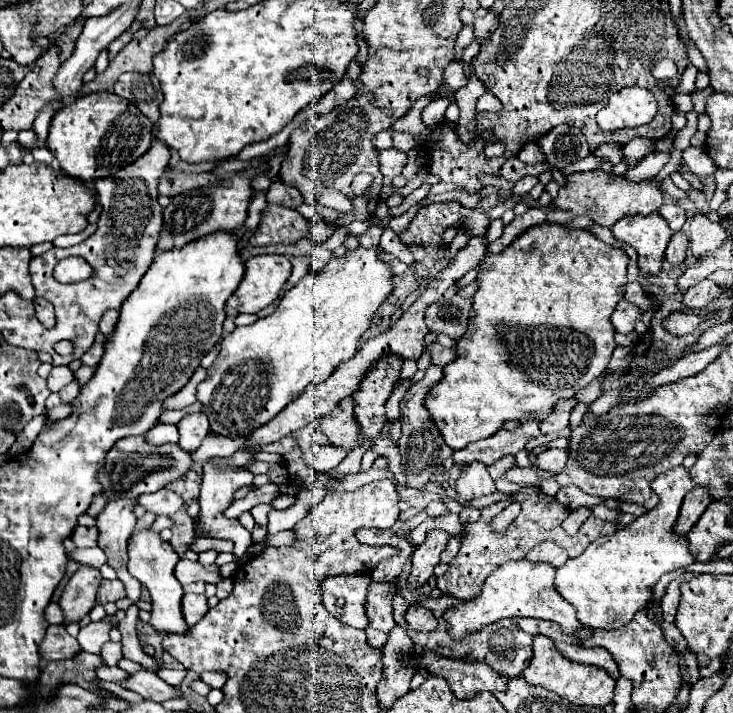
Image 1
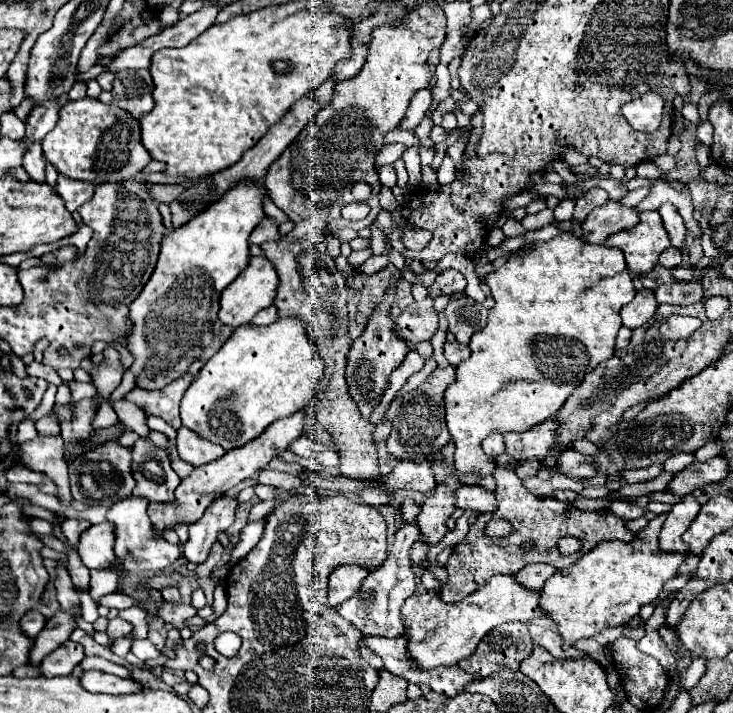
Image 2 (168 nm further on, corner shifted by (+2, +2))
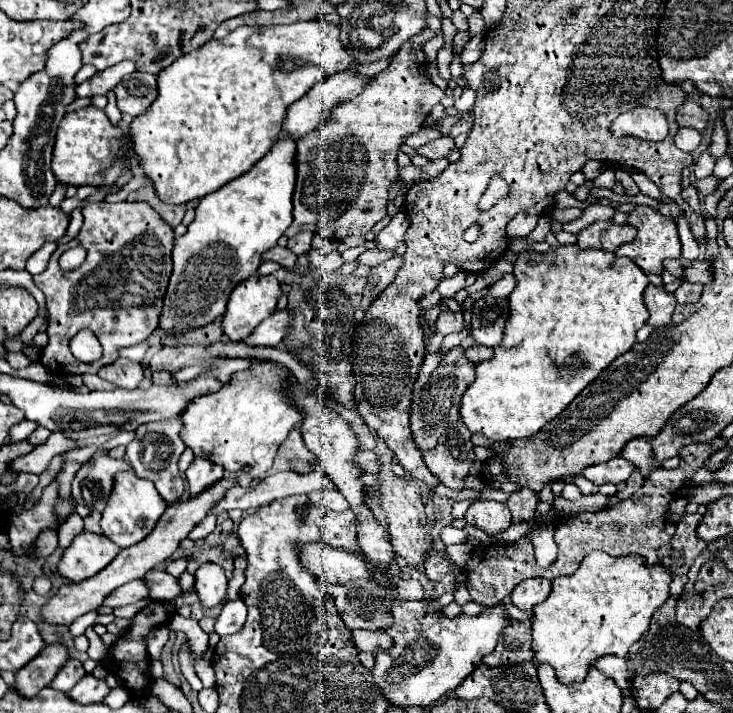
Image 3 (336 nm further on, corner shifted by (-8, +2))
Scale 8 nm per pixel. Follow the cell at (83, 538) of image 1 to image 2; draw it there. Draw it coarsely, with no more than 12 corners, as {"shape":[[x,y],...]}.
{"shape":[[67,519],[61,525],[73,545],[79,535],[91,527],[87,519]]}

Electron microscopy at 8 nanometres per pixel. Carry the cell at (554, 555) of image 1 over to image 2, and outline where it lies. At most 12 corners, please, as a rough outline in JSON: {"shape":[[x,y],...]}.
{"shape":[[527,565],[515,581],[529,591],[541,591],[555,573],[553,565]]}

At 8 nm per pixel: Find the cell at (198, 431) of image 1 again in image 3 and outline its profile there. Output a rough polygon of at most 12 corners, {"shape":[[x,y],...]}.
{"shape":[[195,457],[185,479],[191,495],[201,493],[223,477],[221,465]]}

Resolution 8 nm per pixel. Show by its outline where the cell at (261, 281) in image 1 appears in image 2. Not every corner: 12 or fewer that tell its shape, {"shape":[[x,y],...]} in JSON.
{"shape":[[251,257],[221,293],[219,319],[241,327],[273,305],[277,273]]}

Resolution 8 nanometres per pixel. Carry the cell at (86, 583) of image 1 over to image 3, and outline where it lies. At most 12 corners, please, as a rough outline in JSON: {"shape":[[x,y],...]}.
{"shape":[[51,643],[15,675],[15,689],[35,697],[67,661]]}

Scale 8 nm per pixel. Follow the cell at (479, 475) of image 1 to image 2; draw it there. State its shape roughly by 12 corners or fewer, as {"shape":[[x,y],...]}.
{"shape":[[477,485],[455,493],[455,507],[495,513],[495,495]]}

